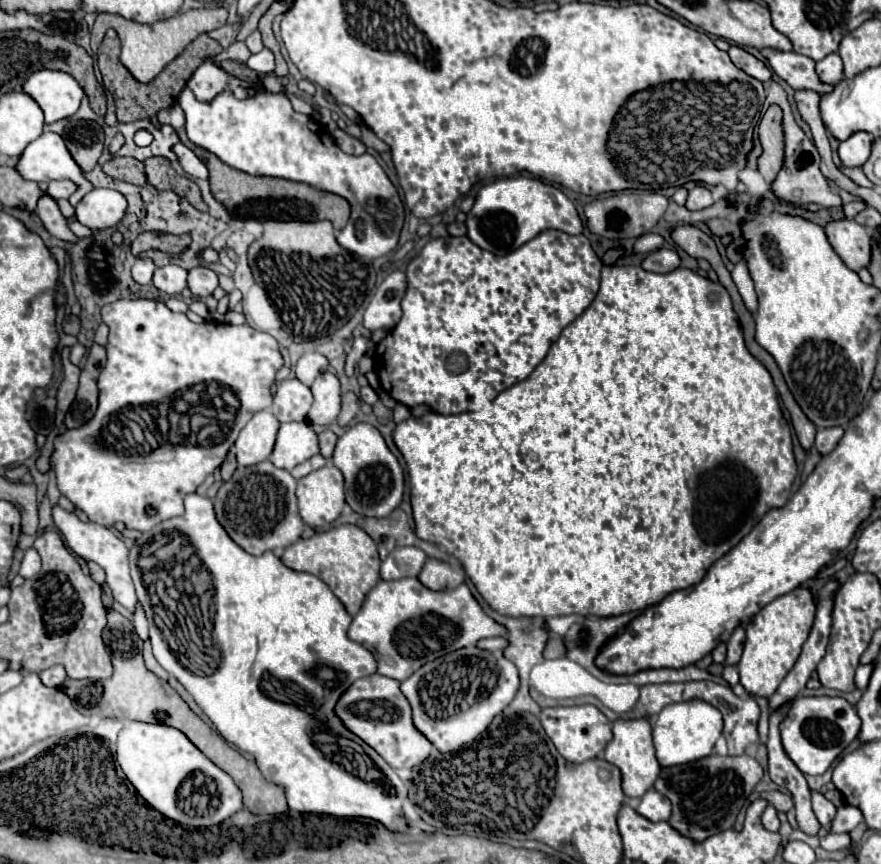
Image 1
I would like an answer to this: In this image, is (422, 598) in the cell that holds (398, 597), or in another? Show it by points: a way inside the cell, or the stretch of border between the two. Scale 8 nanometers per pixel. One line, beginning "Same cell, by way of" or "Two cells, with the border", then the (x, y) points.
Same cell, by way of (416, 611)

